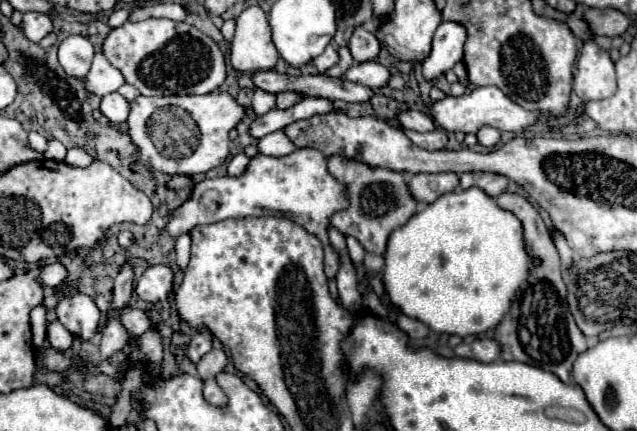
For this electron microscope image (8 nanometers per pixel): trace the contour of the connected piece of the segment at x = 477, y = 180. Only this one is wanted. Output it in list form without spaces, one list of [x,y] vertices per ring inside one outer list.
[[[475,171],[461,173],[459,181],[461,181],[461,189],[481,187],[491,197],[499,197],[507,189],[507,183],[509,183],[509,179],[505,175],[497,175],[497,173],[475,173]]]

